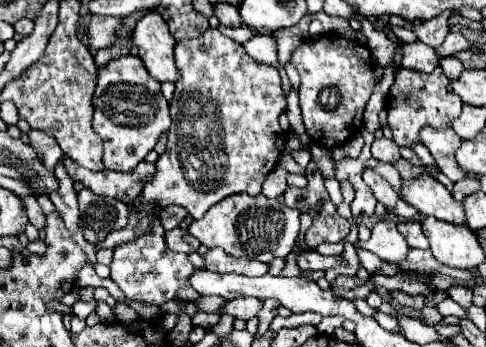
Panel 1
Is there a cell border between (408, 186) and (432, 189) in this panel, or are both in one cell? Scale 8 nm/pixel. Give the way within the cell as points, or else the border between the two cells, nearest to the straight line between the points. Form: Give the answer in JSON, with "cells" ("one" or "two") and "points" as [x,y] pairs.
{"cells":"one","points":[[420,192]]}

